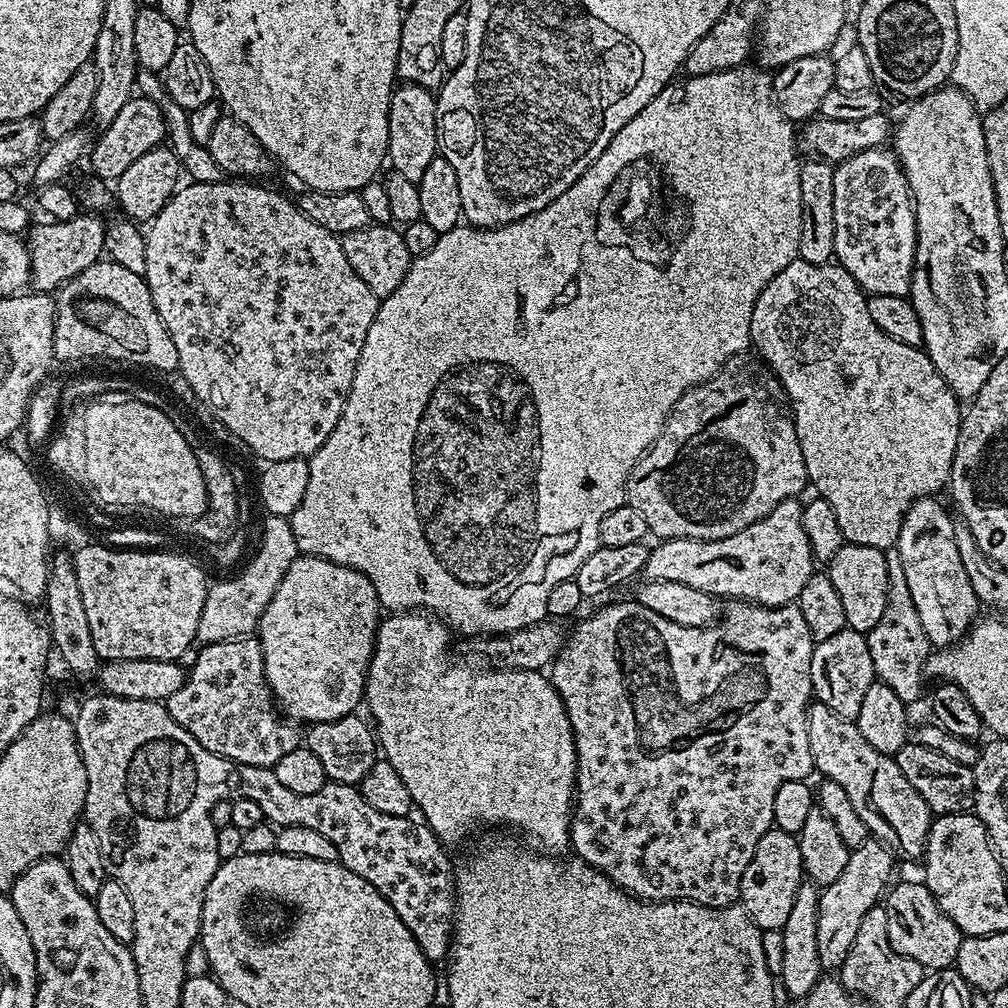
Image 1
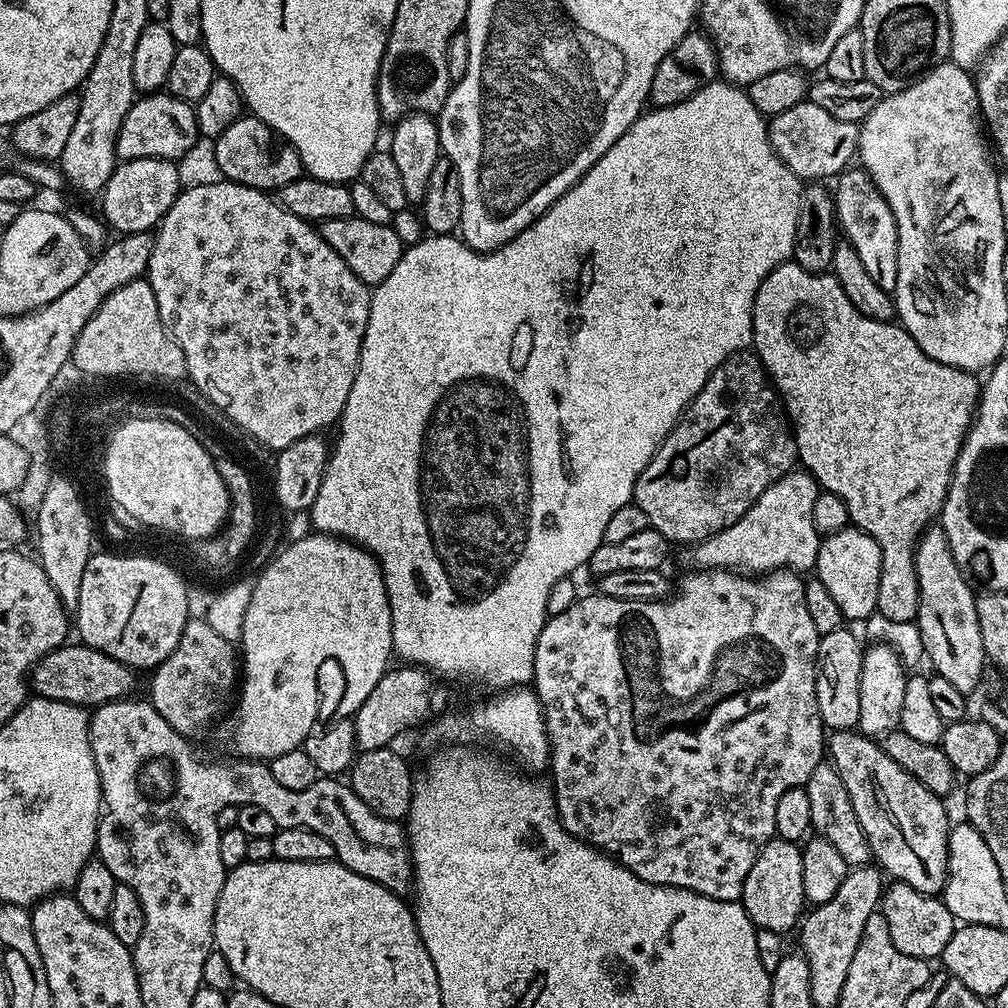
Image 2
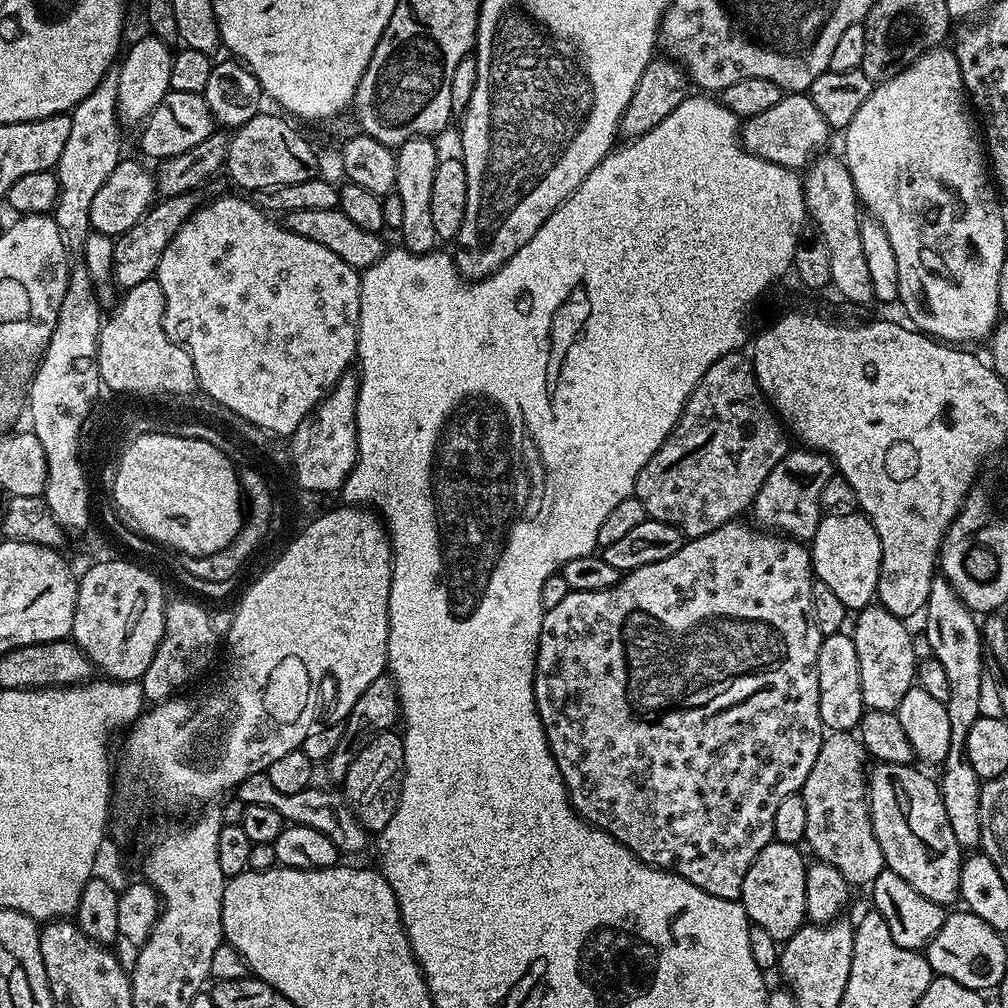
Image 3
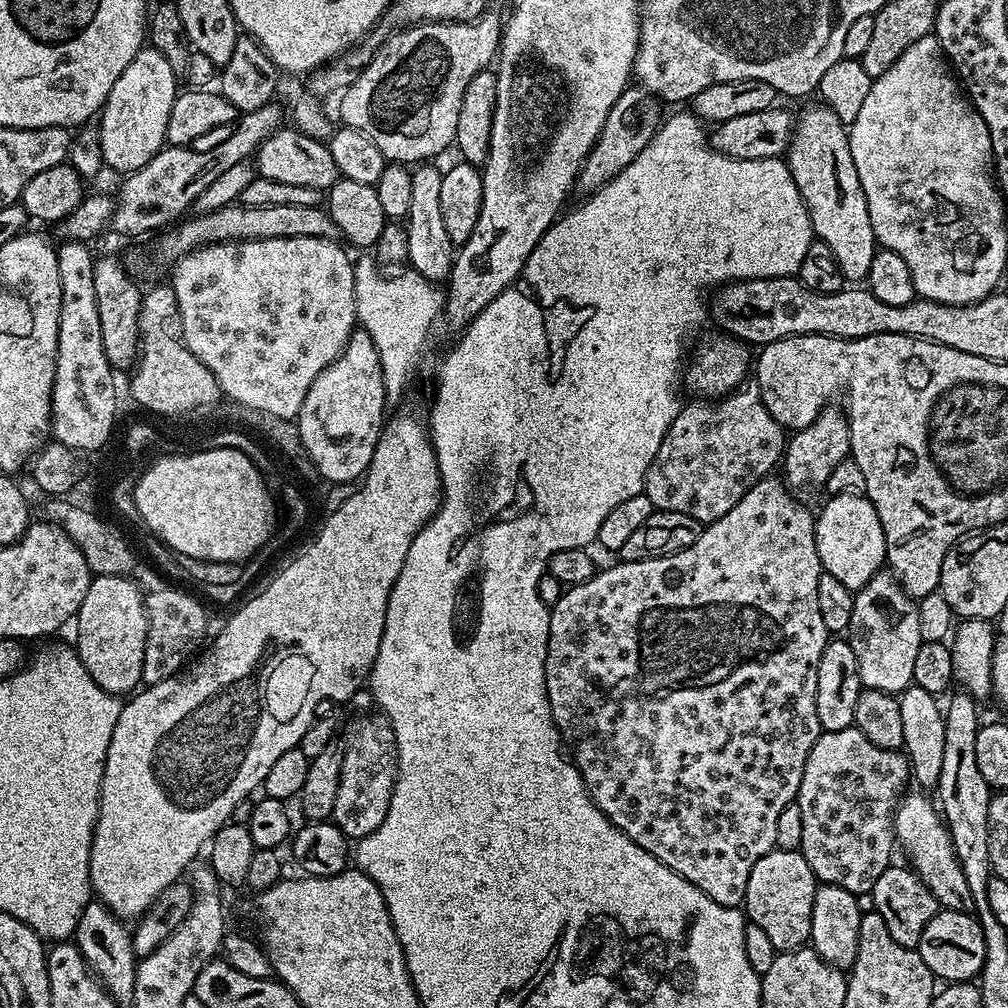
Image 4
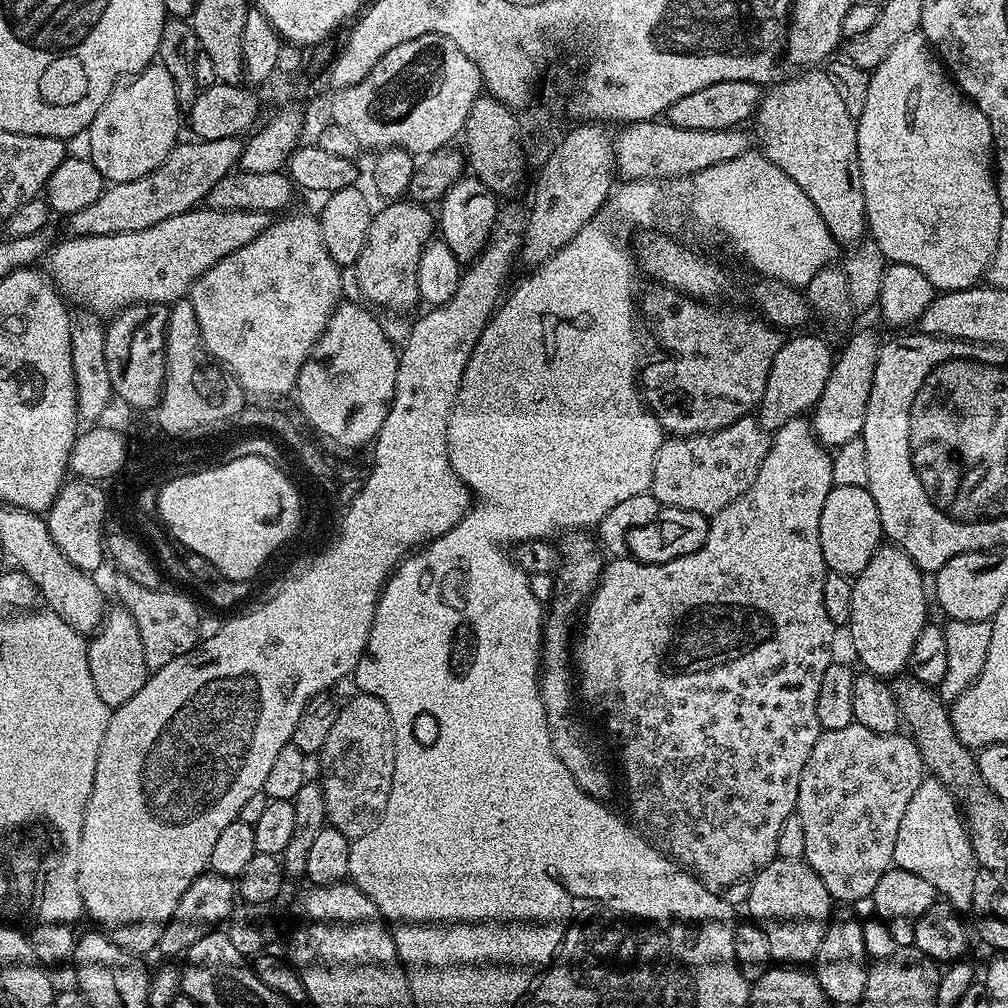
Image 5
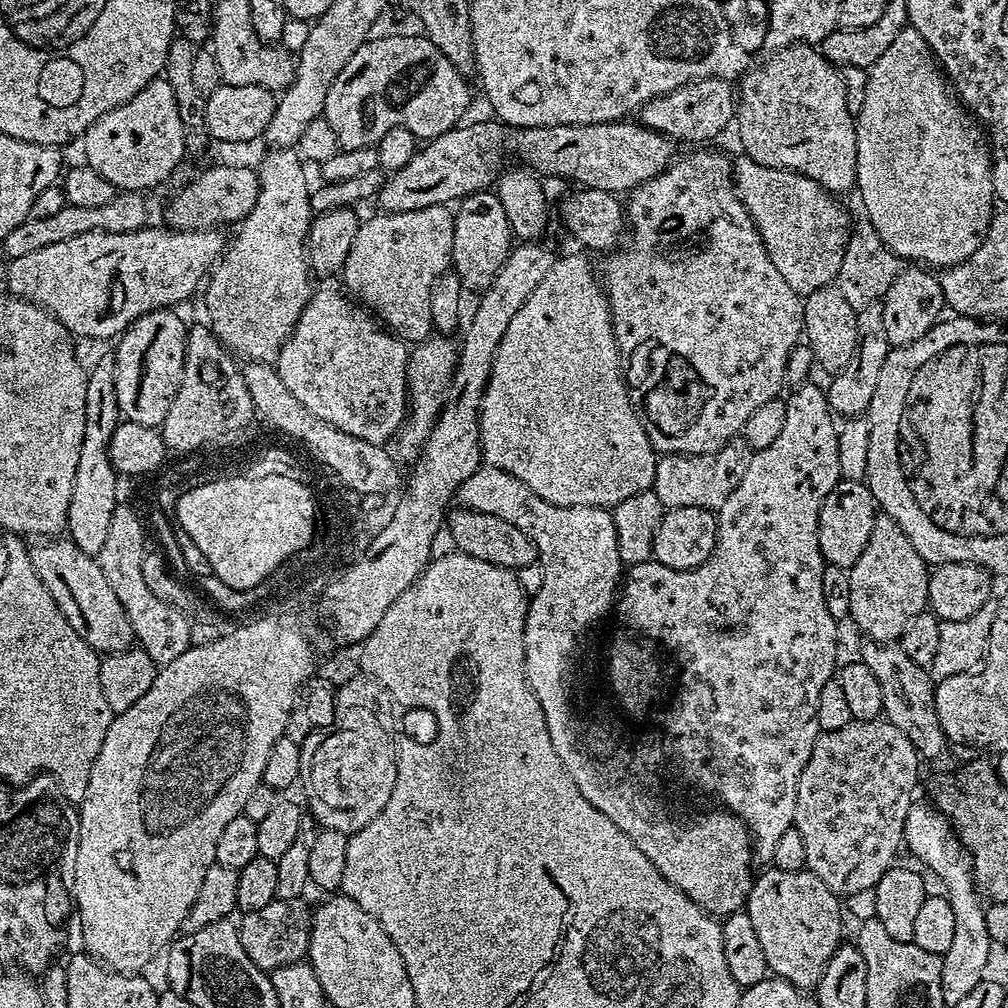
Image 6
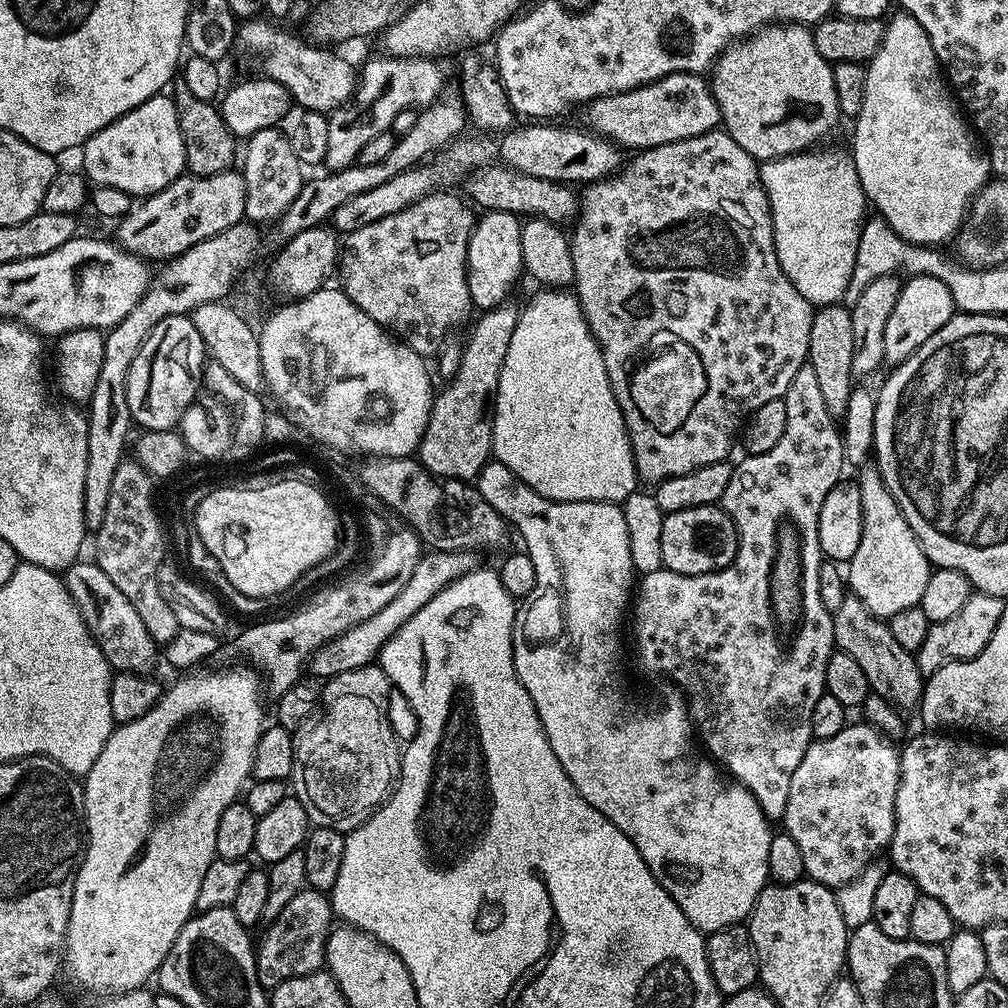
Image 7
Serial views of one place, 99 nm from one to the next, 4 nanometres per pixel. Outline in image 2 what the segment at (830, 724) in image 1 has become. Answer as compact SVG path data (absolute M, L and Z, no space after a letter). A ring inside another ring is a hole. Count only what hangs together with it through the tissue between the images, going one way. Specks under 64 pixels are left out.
M841 729L833 731L826 742L826 752L829 761L836 770L845 786L850 786L850 772L876 772L878 784L888 796L890 808L896 814L898 822L902 824L904 836L914 848L914 852L924 860L928 874L897 874L894 878L899 883L913 886L919 893L939 895L944 888L948 874L948 835L951 832L951 819L944 806L945 801L932 791L927 790L912 774L907 774L898 762L894 762L884 748L871 737L856 730ZM914 822L918 828L912 830L908 824Z

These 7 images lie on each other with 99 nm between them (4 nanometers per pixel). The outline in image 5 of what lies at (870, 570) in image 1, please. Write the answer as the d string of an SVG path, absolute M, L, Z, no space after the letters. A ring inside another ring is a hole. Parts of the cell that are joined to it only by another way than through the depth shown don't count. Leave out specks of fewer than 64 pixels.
M862 486L832 487L830 494L826 494L826 506L822 506L822 522L820 523L820 541L825 565L833 572L855 578L862 570L866 570L866 562L870 562L870 558L881 547L880 540L882 541L882 533L878 506L874 506L874 498L868 493L868 489Z

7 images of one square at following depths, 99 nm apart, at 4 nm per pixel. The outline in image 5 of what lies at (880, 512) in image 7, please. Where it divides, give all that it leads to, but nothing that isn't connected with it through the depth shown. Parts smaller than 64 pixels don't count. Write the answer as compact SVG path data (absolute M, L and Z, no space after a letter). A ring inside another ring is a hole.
M876 551L870 558L870 562L866 562L866 570L862 570L852 583L850 618L846 630L850 632L854 652L862 664L860 666L876 676L892 678L907 667L914 641L927 623L926 590L924 588L926 576L905 552L884 551Z

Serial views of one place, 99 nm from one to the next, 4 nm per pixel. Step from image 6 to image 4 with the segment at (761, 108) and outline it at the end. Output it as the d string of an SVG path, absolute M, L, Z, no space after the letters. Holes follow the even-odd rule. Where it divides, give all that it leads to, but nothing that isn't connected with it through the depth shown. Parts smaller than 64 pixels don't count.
M823 106L808 108L798 116L791 136L791 143L786 151L788 172L794 178L794 186L798 186L798 194L808 211L815 239L826 242L834 262L838 262L838 270L845 281L864 282L870 274L870 262L874 262L878 251L876 235L870 226L870 210L866 206L866 194L862 190L862 182L858 182L858 170L854 170L854 154L850 154L848 128L834 114L834 110Z

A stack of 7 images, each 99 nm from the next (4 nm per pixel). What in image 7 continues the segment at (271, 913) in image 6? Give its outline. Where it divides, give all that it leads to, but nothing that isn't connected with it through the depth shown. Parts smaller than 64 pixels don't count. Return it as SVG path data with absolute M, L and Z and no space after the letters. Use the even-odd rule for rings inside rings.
M305 886L283 907L278 918L263 929L264 937L255 945L258 982L264 989L271 990L286 982L286 978L309 976L321 971L325 967L324 955L328 934L333 927L331 899L325 893L315 892Z

